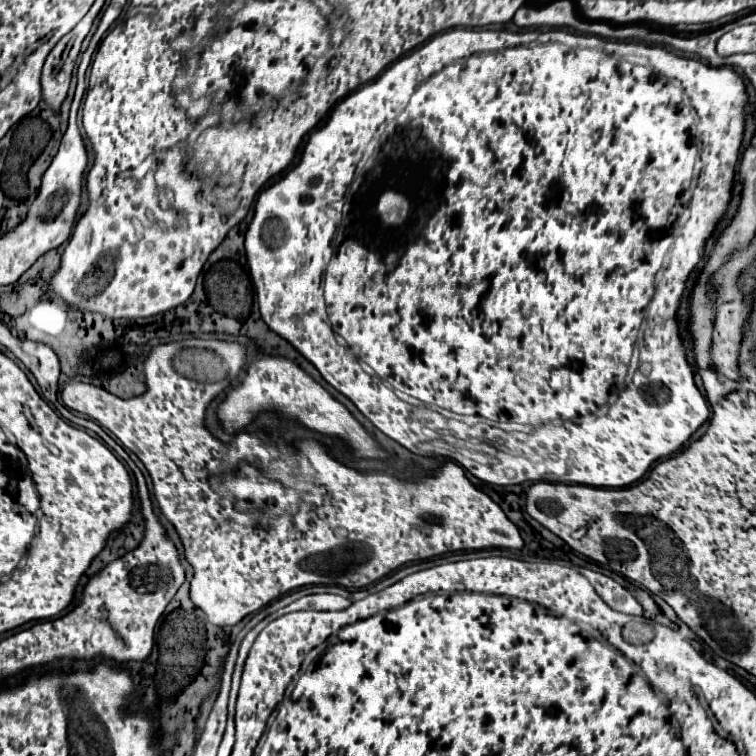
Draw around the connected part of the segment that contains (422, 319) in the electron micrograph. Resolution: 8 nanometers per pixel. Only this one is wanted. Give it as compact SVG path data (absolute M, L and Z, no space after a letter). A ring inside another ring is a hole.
M452 28L452 29L449 29L449 30L447 30L447 32L443 32L443 34L437 34L437 36L435 36L435 38L431 38L431 40L429 40L429 42L425 42L425 44L423 44L423 46L419 46L419 48L415 48L415 50L413 50L413 52L411 52L411 54L407 54L407 56L403 56L403 58L401 58L401 60L397 60L397 62L393 62L393 64L391 64L391 66L389 66L389 68L387 68L387 70L385 70L385 72L383 72L383 74L381 74L381 76L379 76L379 78L375 78L375 80L373 80L373 82L369 82L369 84L365 84L365 86L361 86L361 88L359 88L359 90L355 90L355 92L353 92L353 94L349 94L349 96L347 96L347 98L345 98L345 100L341 100L341 102L339 102L339 104L337 104L337 106L335 106L335 108L333 108L333 110L331 110L331 112L329 112L329 120L327 120L327 122L323 122L323 126L319 126L319 128L317 128L317 130L313 130L313 132L311 132L311 134L309 134L309 140L307 140L307 142L305 142L305 146L303 146L303 152L301 152L301 158L299 158L299 162L297 162L297 164L295 164L295 166L293 166L293 168L291 168L291 170L289 170L289 172L287 172L287 174L285 174L285 176L281 176L281 178L279 178L279 180L277 180L277 184L271 184L271 186L269 186L269 188L265 188L265 190L263 190L263 192L259 192L259 196L257 196L257 202L255 202L255 208L253 208L253 218L251 218L251 222L249 222L249 228L247 228L247 232L245 232L245 254L247 254L247 266L249 266L249 278L251 278L251 282L253 282L253 288L255 288L255 294L257 294L257 296L259 296L259 298L257 298L257 300L259 300L259 312L261 312L261 318L263 318L263 322L265 322L265 324L267 324L267 326L269 326L269 330L273 330L273 332L275 332L275 334L279 334L279 336L281 336L281 338L283 338L283 340L287 340L287 342L289 342L289 344L291 344L291 346L293 346L293 348L295 348L295 350L297 350L297 352L299 352L299 354L301 354L301 356L305 356L305 358L307 358L307 360L309 360L309 362L311 362L311 364L313 364L313 366L315 366L315 368L317 368L317 370L319 370L319 374L321 374L321 376L323 376L323 378L325 378L325 380L327 380L327 382L329 382L329 384L331 384L331 386L333 386L333 388L335 388L335 390L337 390L337 392L341 392L341 394L345 394L345 396L347 396L347 398L349 398L349 400L351 400L351 402L353 402L353 404L355 404L355 406L357 406L357 408L359 408L359 412L361 412L361 414L363 414L363 416L365 416L365 418L367 418L367 420L371 420L371 424L373 424L373 426L375 426L375 428L379 428L379 430L381 430L381 432L383 432L383 434L385 434L385 436L389 436L389 438L391 438L391 440L395 440L395 442L399 442L399 444L401 444L401 446L405 446L405 448L407 448L407 450L409 450L409 452L413 452L413 454L419 454L419 456L433 456L433 458L435 458L435 457L438 457L438 456L443 456L443 458L447 458L447 460L453 460L453 462L455 462L455 464L459 464L459 466L463 466L463 468L465 468L465 470L467 470L467 472L471 472L471 474L473 474L473 476L475 476L475 478L479 478L479 480L483 480L483 482L487 482L487 484L497 484L497 486L509 486L509 484L521 484L521 482L525 482L525 480L531 480L531 482L535 482L535 480L541 480L541 482L565 482L565 484L583 484L583 486L599 486L599 488L601 488L601 486L603 486L603 488L625 488L625 486L631 486L631 484L633 484L633 482L637 482L637 480L641 480L641 478L643 478L643 476L645 476L645 472L647 472L647 470L649 470L649 468L651 468L651 464L653 464L653 462L657 462L657 460L659 460L659 458L667 458L667 456L671 456L671 454L673 454L673 452L677 452L677 450L679 450L679 448L681 448L681 446L683 446L683 444L685 444L685 442L687 442L687 440L689 440L689 438L691 438L691 434L693 434L693 432L695 432L695 430L697 430L697 428L699 428L699 426L701 426L701 424L703 424L703 422L705 422L705 420L707 420L707 418L709 418L709 408L707 408L707 402L705 402L705 398L703 398L703 396L701 396L701 392L699 392L699 388L697 388L697 386L695 386L695 380L693 380L693 370L691 370L691 366L689 366L689 362L687 362L687 352L685 352L685 346L683 346L683 340L681 340L681 332L679 332L679 318L677 318L677 310L679 310L679 304L681 304L681 296L683 296L683 290L685 290L685 282L687 282L687 280L689 280L689 276L691 276L691 272L693 272L693 270L695 270L695 268L697 268L697 264L699 264L699 262L701 262L701 256L703 256L703 248L705 248L705 242L707 242L707 240L709 240L709 238L711 238L711 236L713 236L713 232L715 232L715 230L717 230L717 226L719 226L719 222L721 222L721 220L723 220L723 216L725 216L725 212L727 212L727 208L729 208L729 202L731 202L731 196L733 196L733 194L731 194L731 192L733 192L733 180L735 180L735 166L737 166L737 160L739 160L739 148L741 148L741 140L743 140L743 132L745 132L745 106L747 106L747 102L749 102L749 98L747 98L747 92L745 92L745 84L743 84L743 78L741 78L741 76L739 76L739 74L737 74L737 72L733 72L733 70L731 70L731 68L723 68L723 66L721 66L721 68L713 68L713 66L707 66L707 64L703 64L703 61L702 61L702 62L701 62L701 60L697 60L697 59L694 59L694 58L692 58L692 59L691 59L691 58L685 58L685 57L682 57L682 56L676 56L676 55L675 55L675 54L673 54L673 53L671 53L671 52L668 52L668 51L667 51L667 50L665 50L665 49L664 49L664 48L660 48L660 47L657 47L657 46L649 46L649 45L646 45L646 46L645 46L645 45L644 45L644 44L641 44L641 43L637 43L637 42L634 42L634 41L631 41L631 42L611 42L611 41L609 41L609 40L603 40L603 38L599 38L599 36L595 36L595 35L592 35L592 36L591 36L591 35L583 35L583 34L574 34L574 33L572 33L572 32L570 32L570 31L568 31L568 30L567 30L567 29L559 29L559 28L555 28L555 29L550 29L550 30L547 30L547 31L544 31L544 32L542 32L542 31L540 31L540 30L538 30L538 29L531 29L531 30L528 30L528 31L525 31L525 32L518 32L518 33L514 33L514 32L511 32L511 31L508 31L508 30L505 30L505 29L503 29L503 30L479 30L479 28ZM407 80L409 80L409 84L413 84L413 82L415 82L415 84L419 84L419 82L421 82L421 84L419 84L419 88L417 88L417 90L415 90L415 92L413 92L413 94L411 94L411 96L409 96L409 90L407 90L407 88L405 88L405 82L407 82ZM699 153L701 153L701 154L700 154L700 156L701 156L701 157L700 157L700 158L701 158L701 162L703 162L703 166L701 166L701 174L699 174L699 178L697 178L697 186L695 186L695 192L693 192L693 200L691 200L691 204L689 204L689 220L687 220L687 222L685 222L685 224L683 224L683 226L681 226L681 232L679 232L679 238L675 238L675 230L673 230L673 228L675 228L675 222L677 222L677 218L679 218L679 212L681 212L681 210L683 210L683 206L681 206L681 194L683 194L683 192L685 192L685 190L689 190L689 184L691 184L691 178L693 178L693 168L695 168L695 162L697 162L697 156L699 156ZM360 160L367 160L367 162L365 162L365 164L363 164L363 166L361 166L361 168L359 168L359 172L357 172L357 176L355 176L355 178L357 178L357 180L355 180L355 182L353 182L353 184L351 184L351 188L349 188L349 190L347 190L347 192L345 192L345 188L347 188L347 184L349 184L349 182L351 182L351 180L353 180L353 174L355 174L355 168L357 168L357 162L359 162L359 161L360 161ZM385 190L395 190L395 192L401 192L401 194L403 194L403 196L405 196L405 198L407 198L407 200L409 200L409 202L411 202L411 216L413 216L413 218L411 218L411 222L413 222L413 224L411 224L411 226L407 226L407 228L405 228L405 230L407 230L407 232L401 232L401 236L391 236L391 232L383 232L383 230L389 230L389 228L383 228L383 226L381 226L381 224L379 224L379 222L377 222L377 212L375 212L375 204L377 204L377 200L379 200L379 196L381 196L381 194L383 194L383 192L385 192ZM341 198L343 198L343 202L345 202L345 204L343 204L343 220L341 220L341 217L340 217L340 215L337 215L337 212L336 212L336 211L335 211L335 210L333 210L333 208L331 208L331 206L329 206L329 203L333 203L333 202L336 202L336 201L339 201L339 200L341 200ZM325 258L331 258L331 262L329 262L329 266L327 266L327 268L326 268L326 270L325 270ZM661 267L662 267L662 268L663 268L663 270L664 270L664 269L666 269L666 268L667 268L667 270L665 270L665 272L663 272L663 278L661 278L661 282L659 282L659 270L661 270ZM495 346L497 346L497 350L499 350L499 348L501 348L501 350L503 350L503 356L501 356L501 354L499 354L499 356L497 356L497 354L495 354L495 352L493 352L493 350L495 350ZM621 364L623 364L623 366L628 366L628 371L627 371L627 382L630 382L630 383L631 383L631 384L630 384L630 383L628 383L628 385L629 385L629 386L627 386L627 388L625 388L625 390L623 390L623 392L621 392L621 394L619 394L619 398L617 398L617 402L615 402L615 404L611 404L611 406L609 406L609 412L607 412L607 414L601 414L601 416L597 416L597 414L595 414L595 412L597 412L597 408L601 408L601 406L603 406L603 404L607 404L607 398L609 398L609 394L611 394L611 386L613 386L613 382L615 382L615 380L613 380L613 378L615 378L615 372L617 372L617 370L619 370L619 368L621 368ZM493 422L501 422L501 424L503 424L503 426L505 426L505 428L515 428L515 424L521 424L521 426L531 426L531 432L515 432L515 430L505 430L505 428L499 428L499 426L495 426L495 424L493 424Z

